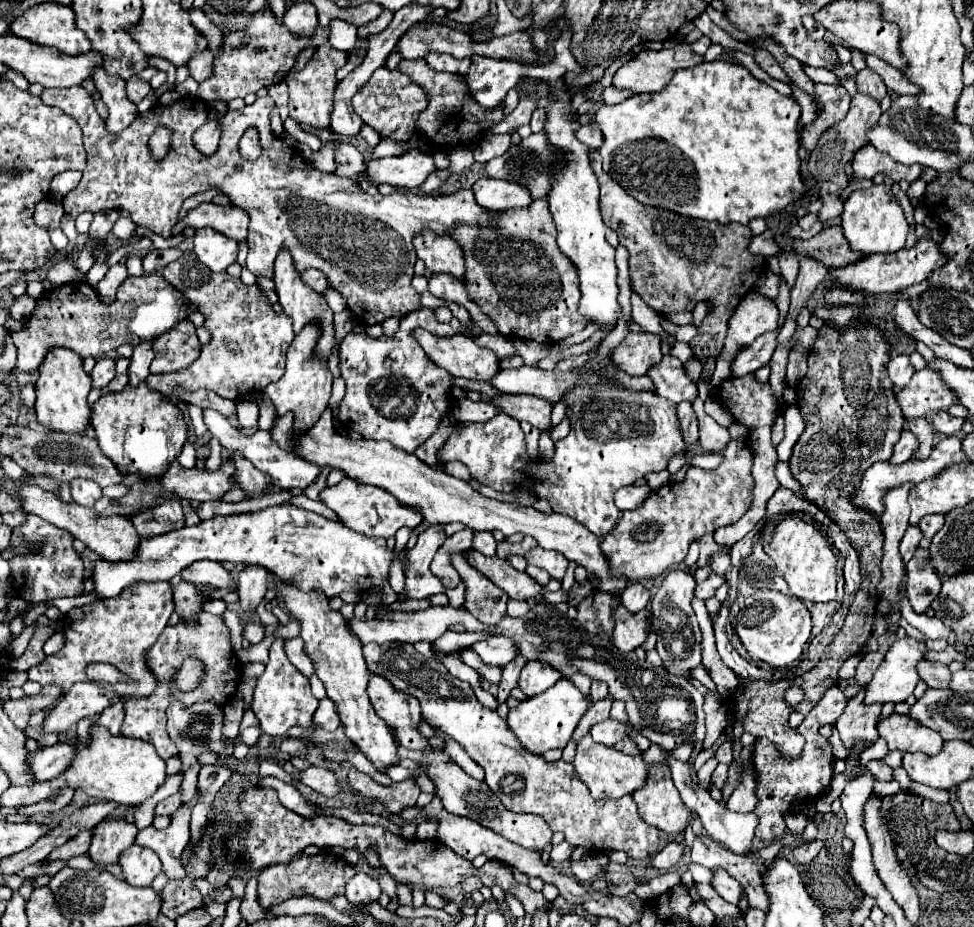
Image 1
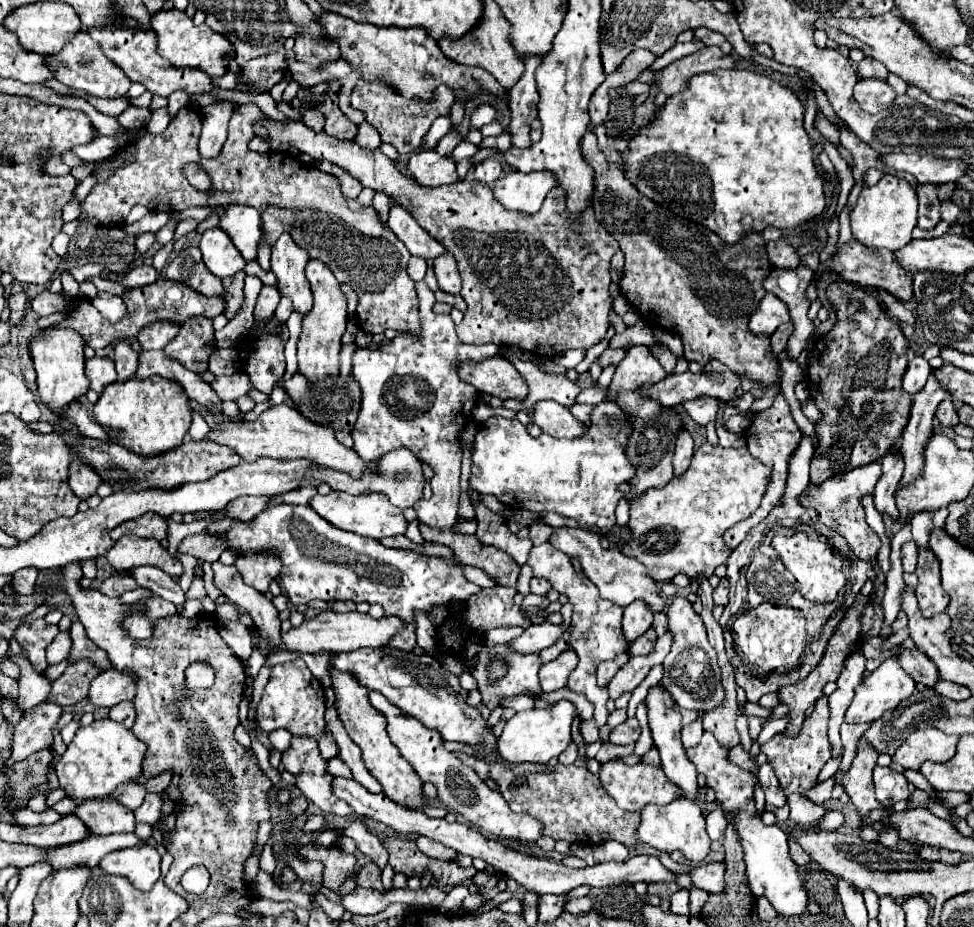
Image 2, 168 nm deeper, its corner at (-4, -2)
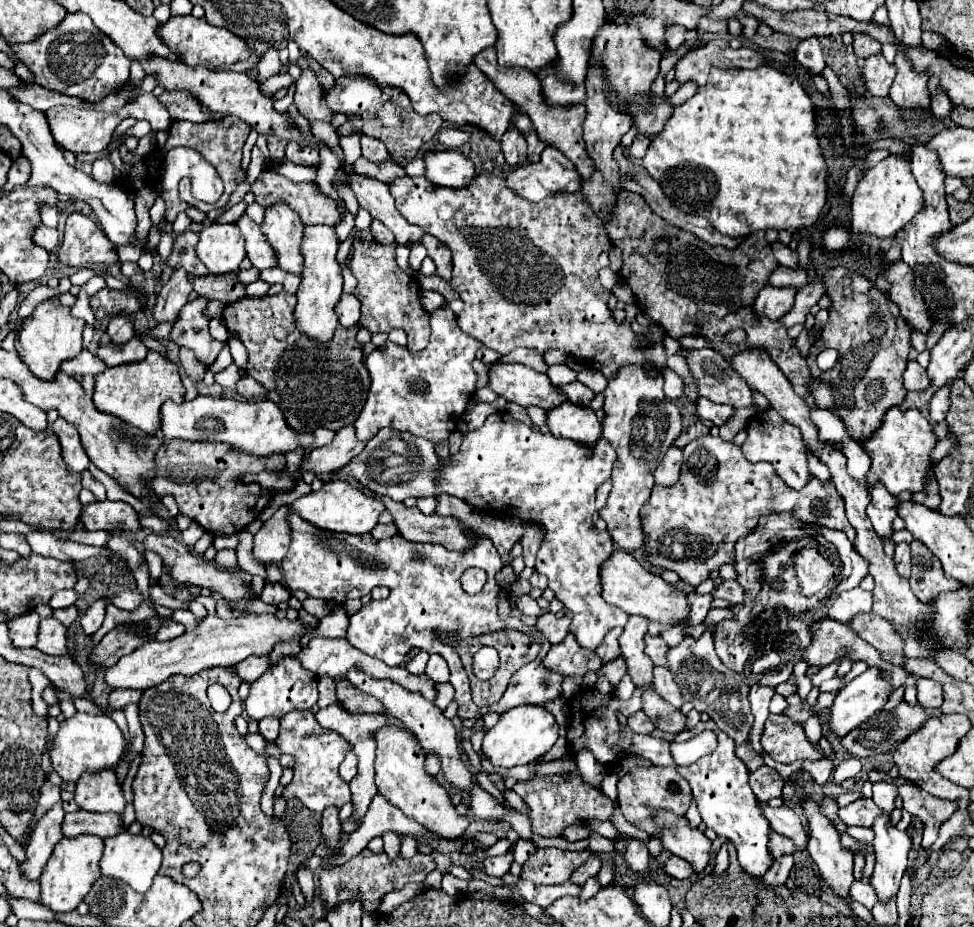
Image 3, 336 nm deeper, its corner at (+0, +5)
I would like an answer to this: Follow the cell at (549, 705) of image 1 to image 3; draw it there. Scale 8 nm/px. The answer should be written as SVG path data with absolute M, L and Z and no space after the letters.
M519 705L509 711L505 711L499 719L499 723L485 731L481 753L491 761L493 767L515 767L515 765L527 765L533 759L539 759L545 755L557 741L559 725L555 723L555 717L539 705Z

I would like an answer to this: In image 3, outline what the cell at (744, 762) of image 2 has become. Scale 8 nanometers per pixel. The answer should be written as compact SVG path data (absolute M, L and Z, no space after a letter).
M741 745L741 747L737 747L737 751L735 751L743 761L745 761L745 765L747 765L747 769L753 773L755 769L759 769L761 765L763 765L763 759L751 749L751 747L747 747L747 745Z

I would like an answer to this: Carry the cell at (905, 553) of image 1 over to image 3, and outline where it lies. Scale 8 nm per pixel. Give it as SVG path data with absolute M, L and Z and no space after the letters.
M899 543L899 545L895 547L893 561L895 561L897 573L899 573L901 577L909 577L909 571L911 571L911 555L909 555L909 545L907 545L907 543Z

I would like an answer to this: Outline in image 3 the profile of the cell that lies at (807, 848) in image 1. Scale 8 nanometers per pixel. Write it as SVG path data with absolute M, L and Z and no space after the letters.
M771 831L771 845L769 845L769 849L771 849L771 855L773 855L773 857L781 857L781 855L785 855L785 853L795 853L793 841L787 839L787 837L781 837L781 835L775 833L775 831Z

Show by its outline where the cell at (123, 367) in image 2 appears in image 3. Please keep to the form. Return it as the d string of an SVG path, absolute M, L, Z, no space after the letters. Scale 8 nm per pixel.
M115 315L109 325L107 325L107 333L111 337L113 343L121 345L127 343L129 339L135 337L135 329L133 329L133 315Z

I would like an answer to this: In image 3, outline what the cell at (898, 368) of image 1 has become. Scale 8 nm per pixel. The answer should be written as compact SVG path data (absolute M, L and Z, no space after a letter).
M909 361L907 369L905 369L905 389L907 391L923 391L923 389L927 389L927 385L931 385L927 371L917 361Z

